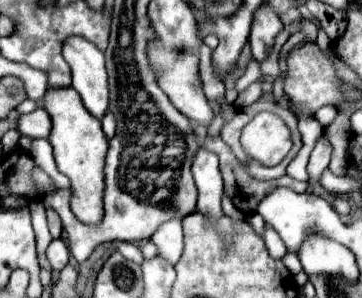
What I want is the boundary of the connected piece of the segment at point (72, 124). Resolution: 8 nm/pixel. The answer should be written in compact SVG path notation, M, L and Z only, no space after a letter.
M58 88L58 92L56 90L46 92L44 108L52 116L52 134L48 140L54 148L58 170L70 178L72 186L70 208L80 222L100 224L104 216L102 192L104 192L104 160L108 148L108 138L102 132L102 124L98 118L86 112L74 88Z

